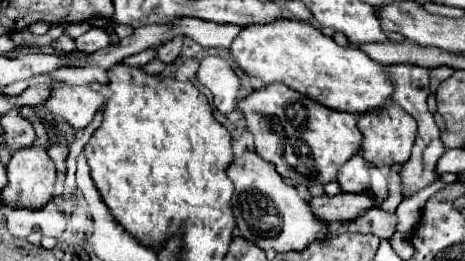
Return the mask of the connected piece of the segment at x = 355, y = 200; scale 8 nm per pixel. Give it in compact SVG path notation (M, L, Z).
M367 188L361 194L337 194L311 198L311 208L325 222L351 222L359 218L365 210L375 206L375 198Z

